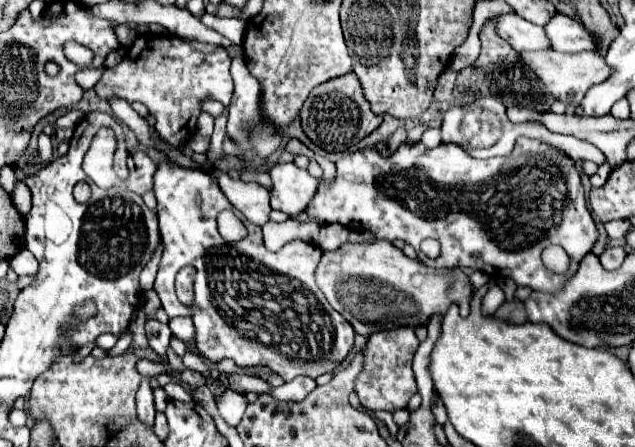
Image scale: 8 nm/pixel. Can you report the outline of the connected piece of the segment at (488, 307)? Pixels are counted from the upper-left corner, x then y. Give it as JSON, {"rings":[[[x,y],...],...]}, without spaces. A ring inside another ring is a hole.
{"rings":[[[492,285],[482,299],[482,315],[492,317],[502,303],[504,303],[504,293],[500,293],[498,285]]]}

